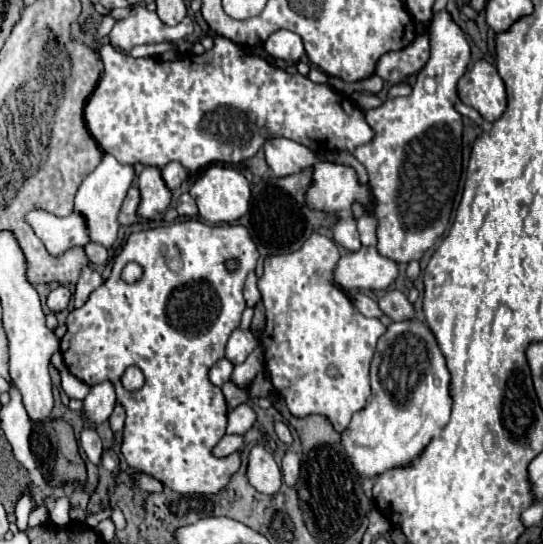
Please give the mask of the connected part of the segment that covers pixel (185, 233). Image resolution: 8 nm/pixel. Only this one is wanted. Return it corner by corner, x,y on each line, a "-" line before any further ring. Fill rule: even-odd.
190,219
190,221
182,221
182,223
174,223
174,225
166,225
166,227
156,227
156,229
146,229
146,231
138,231
138,233
132,233
126,241
126,245
122,247
122,251
118,253
118,257
114,259
114,267
112,267
112,273
110,277
96,289
90,293
88,301
80,307
80,309
72,309
68,319
66,319
66,333
64,337
60,339
60,353
62,353
62,359
68,367
68,371
84,381
86,385
98,385
98,381
110,381
116,389
116,403
120,403
126,411
126,423
124,423
124,431
122,431
122,455
126,459
126,463
132,467
132,469
138,469
138,471
144,471
144,473
150,473
154,475
158,481
162,481
166,487
170,487
172,491
178,491
178,493
198,493
198,495
210,495
210,493
220,493
232,479
232,475
240,469
240,453
232,453
228,457
216,457
214,455
214,447
216,443
224,437
224,431
226,431
226,399
224,399
224,393
220,387
216,387
214,383
210,383
208,379
208,371
212,369
212,365
224,357
224,347
226,347
226,341
230,337
230,333
234,329
240,327
240,317
242,317
242,311
246,307
246,301
244,301
244,295
242,295
242,289
244,289
244,279
250,271
254,271
256,267
256,261
258,261
258,247
254,245
254,239
250,237
250,229
242,229
242,225
234,223
234,225
206,225
202,221
196,221
196,219
-
228,259
236,261
238,267
236,269
228,269
-
126,263
138,263
142,265
142,277
136,281
136,283
126,283
122,281
120,273
122,269
126,267
-
204,319
210,319
210,333
202,333
202,321
-
130,365
136,365
142,369
146,381
144,381
144,387
138,389
138,391
126,391
120,383
120,377
122,373
126,371
126,367

